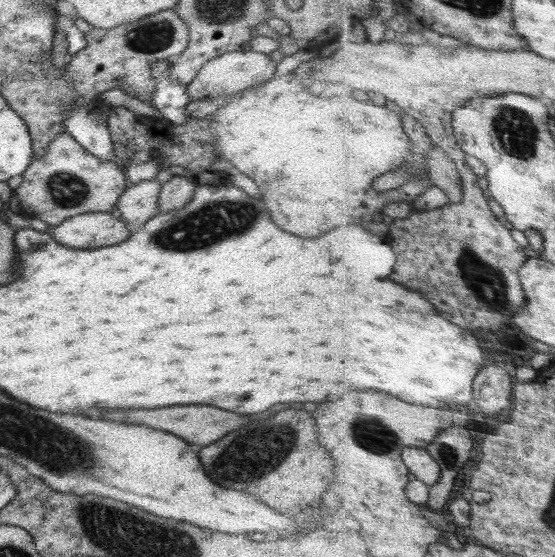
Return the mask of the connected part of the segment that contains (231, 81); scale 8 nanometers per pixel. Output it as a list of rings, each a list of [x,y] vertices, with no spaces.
[[[249,49],[236,52],[228,52],[211,58],[198,71],[196,78],[186,84],[186,90],[191,100],[204,100],[211,96],[223,96],[224,94],[233,94],[242,89],[272,79],[278,62],[272,61],[268,54],[254,52]]]

